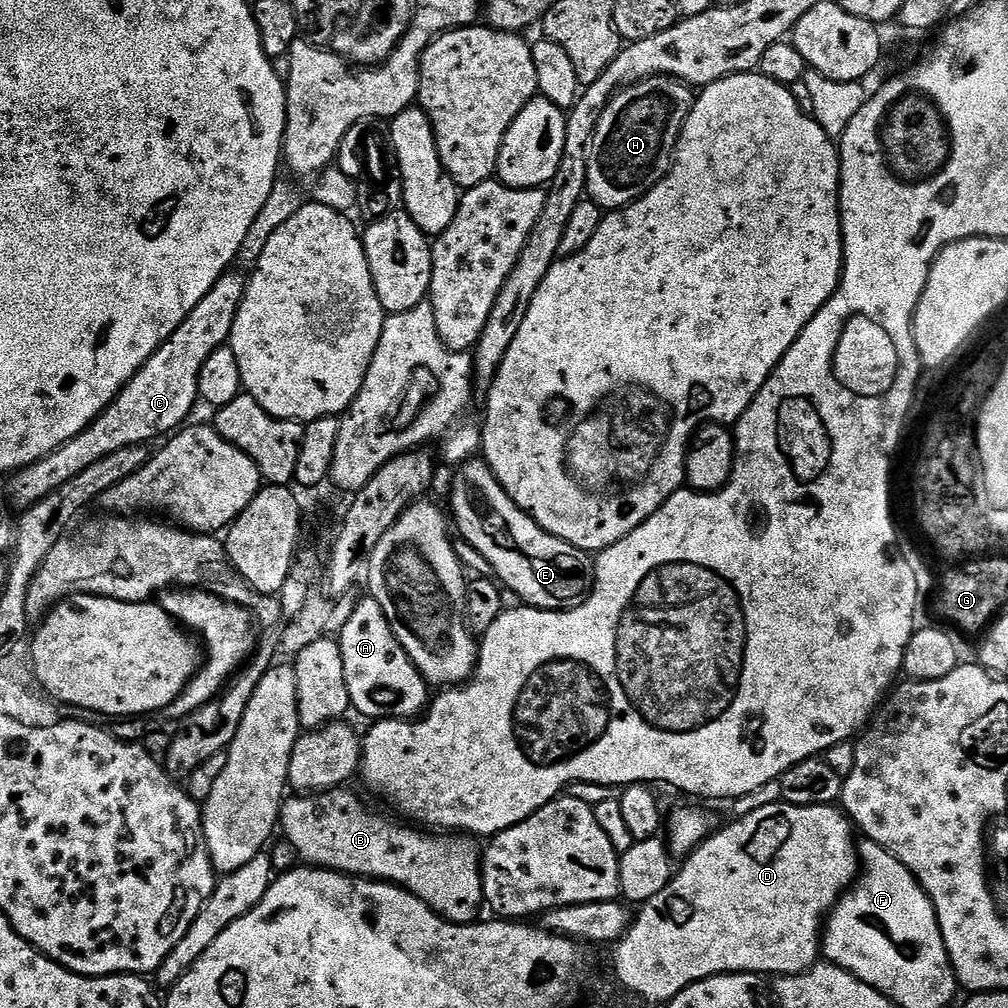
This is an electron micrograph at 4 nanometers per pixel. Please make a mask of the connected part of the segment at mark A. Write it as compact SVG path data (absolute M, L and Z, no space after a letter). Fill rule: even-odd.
M371 598L360 600L353 612L346 615L346 626L338 633L338 643L342 650L342 670L346 670L346 690L350 694L350 705L364 716L369 716L369 721L377 720L410 720L419 717L429 703L430 685L414 662L406 654L402 642L394 634L386 614L382 614L382 606Z

